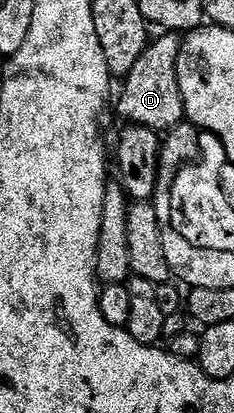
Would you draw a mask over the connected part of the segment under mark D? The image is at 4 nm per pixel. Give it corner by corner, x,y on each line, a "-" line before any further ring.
164,32
156,41
154,38
148,44
141,59
137,59
133,66
133,71
122,78
123,94
119,97
119,113
124,117
124,122
156,131
170,131
184,124
185,103
177,79
177,63
182,46
180,34

